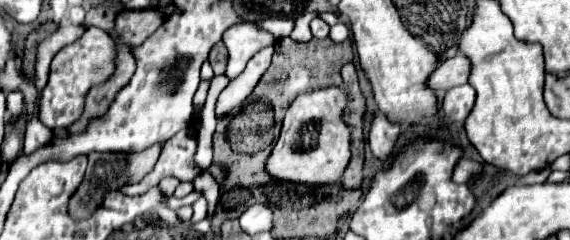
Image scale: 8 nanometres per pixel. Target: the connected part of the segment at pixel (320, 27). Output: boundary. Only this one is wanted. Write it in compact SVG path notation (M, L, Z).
M315 17L312 20L312 35L318 39L324 39L329 35L330 26L321 18Z

